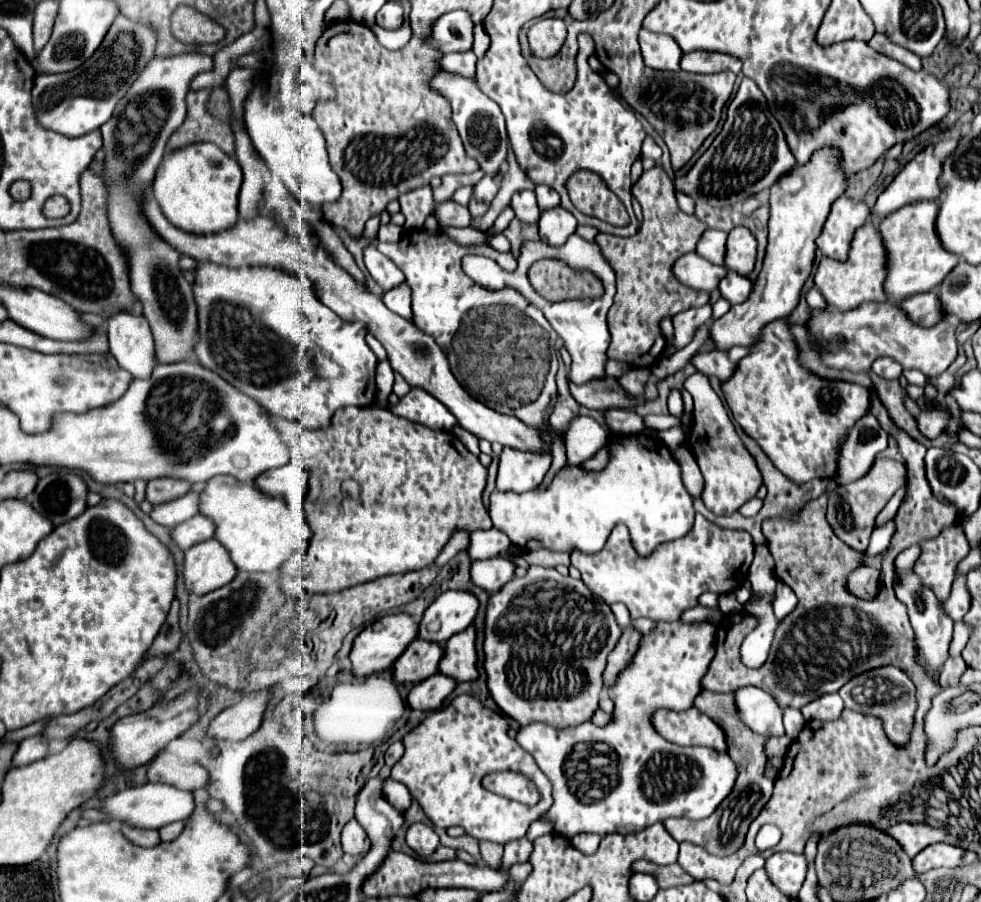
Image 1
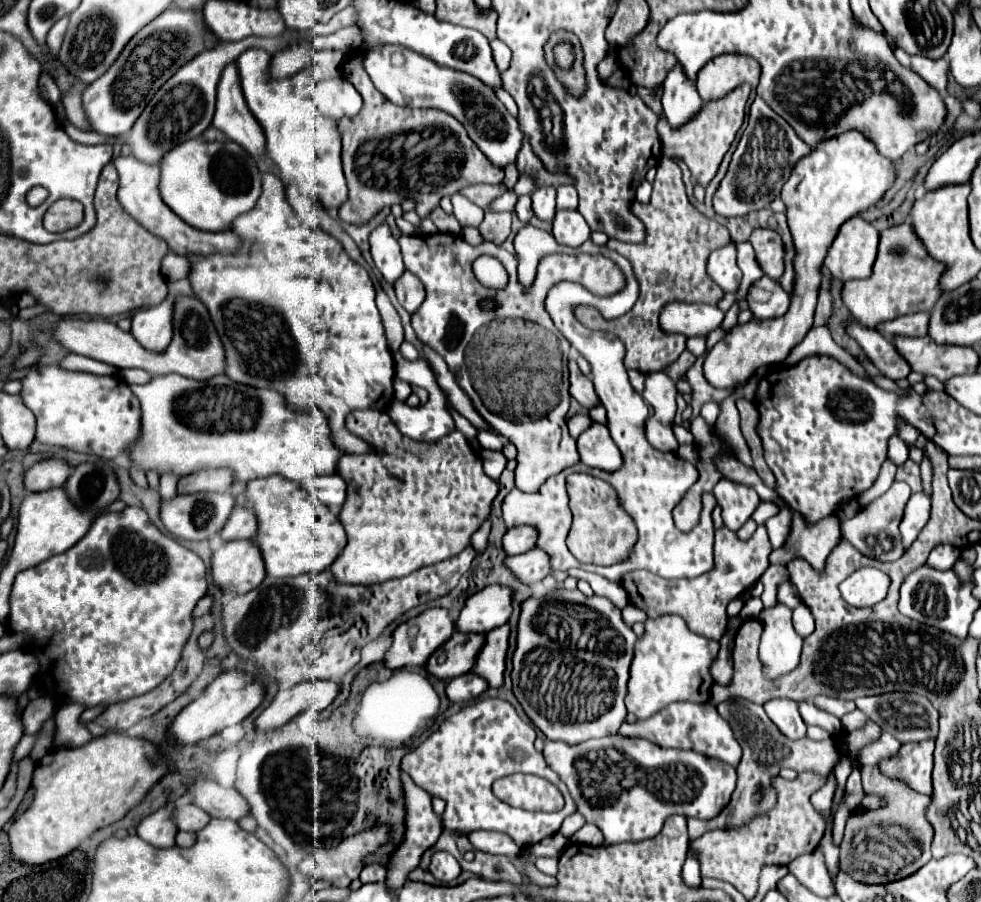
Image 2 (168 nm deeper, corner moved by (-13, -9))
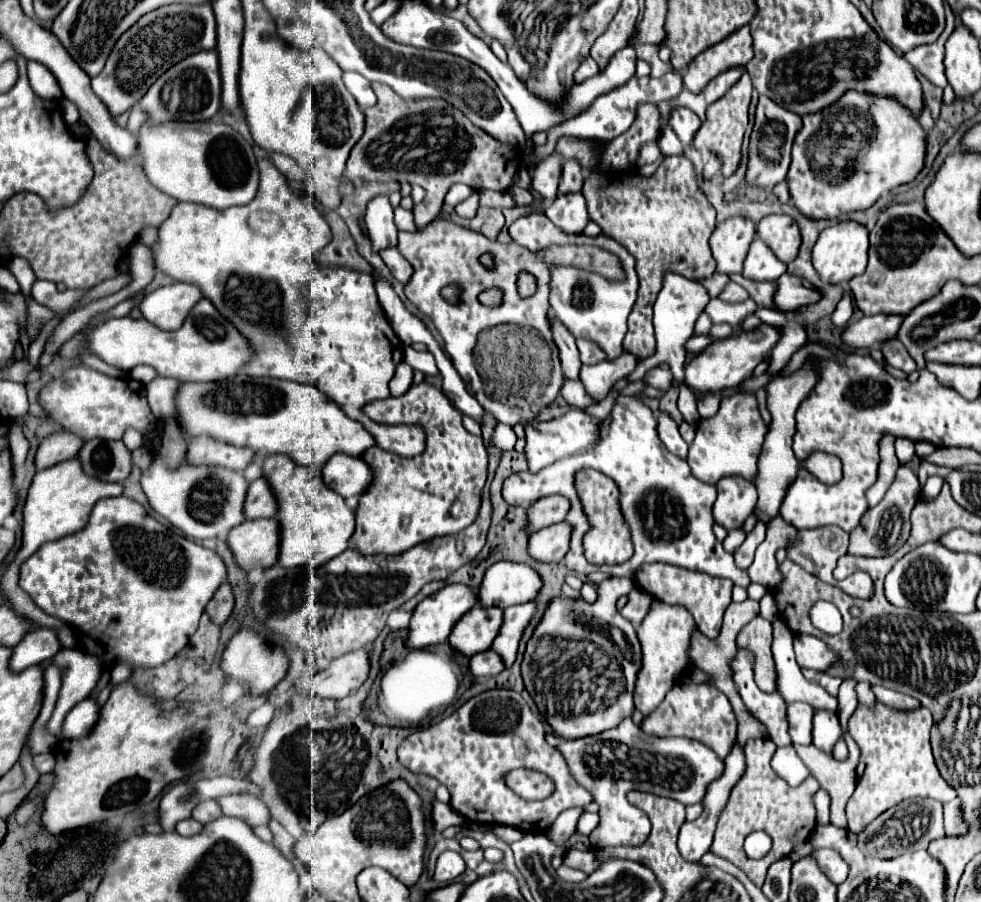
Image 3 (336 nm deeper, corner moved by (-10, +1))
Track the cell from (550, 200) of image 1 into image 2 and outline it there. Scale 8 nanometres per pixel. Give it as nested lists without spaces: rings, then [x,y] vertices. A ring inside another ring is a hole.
[[[574,184],[558,186],[558,210],[576,210],[578,208],[578,194]]]

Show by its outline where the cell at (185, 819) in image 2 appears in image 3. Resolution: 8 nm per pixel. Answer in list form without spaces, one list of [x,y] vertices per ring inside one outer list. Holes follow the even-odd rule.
[[[205,800],[205,802],[197,804],[197,808],[193,808],[193,814],[191,814],[191,818],[201,824],[207,824],[219,816],[221,816],[221,808],[219,808],[219,804],[215,804],[215,800]]]

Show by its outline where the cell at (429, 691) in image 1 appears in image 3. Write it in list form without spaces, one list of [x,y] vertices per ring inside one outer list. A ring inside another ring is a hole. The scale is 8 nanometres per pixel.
[[[485,650],[479,652],[475,656],[471,656],[469,660],[469,674],[473,678],[483,678],[483,676],[495,676],[503,670],[503,662],[501,658],[493,652],[493,650]]]

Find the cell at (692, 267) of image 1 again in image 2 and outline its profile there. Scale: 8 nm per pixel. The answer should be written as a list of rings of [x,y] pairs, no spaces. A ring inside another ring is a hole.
[[[730,242],[728,246],[718,248],[708,258],[708,276],[724,290],[724,292],[736,292],[742,272],[736,264],[736,244]]]

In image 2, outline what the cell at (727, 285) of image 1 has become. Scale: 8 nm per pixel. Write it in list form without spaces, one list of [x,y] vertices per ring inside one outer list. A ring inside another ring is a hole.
[[[764,276],[760,282],[752,286],[746,300],[758,320],[780,318],[788,312],[790,306],[790,294],[782,290],[778,280],[772,280],[768,276]]]

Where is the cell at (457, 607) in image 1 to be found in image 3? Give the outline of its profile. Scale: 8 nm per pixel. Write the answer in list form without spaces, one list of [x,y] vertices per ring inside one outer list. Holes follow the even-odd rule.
[[[497,562],[491,568],[487,568],[477,598],[481,608],[495,606],[505,610],[509,606],[533,600],[539,588],[541,578],[529,566],[513,562]]]

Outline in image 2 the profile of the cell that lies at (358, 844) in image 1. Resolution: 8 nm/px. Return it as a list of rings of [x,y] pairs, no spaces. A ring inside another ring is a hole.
[[[372,862],[372,864],[368,864],[368,866],[362,870],[360,880],[362,880],[362,884],[370,884],[370,882],[386,882],[386,870],[384,870],[380,864]]]

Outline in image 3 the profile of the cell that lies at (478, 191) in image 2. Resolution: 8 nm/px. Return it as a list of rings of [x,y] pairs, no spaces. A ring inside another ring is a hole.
[[[481,190],[479,192],[479,204],[491,206],[491,208],[513,208],[515,206],[509,192],[493,192],[493,190]]]

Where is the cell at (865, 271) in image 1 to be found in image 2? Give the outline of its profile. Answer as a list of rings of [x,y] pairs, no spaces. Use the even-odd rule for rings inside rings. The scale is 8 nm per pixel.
[[[910,224],[890,226],[880,234],[880,250],[874,262],[872,276],[866,280],[850,280],[842,288],[842,300],[848,306],[854,320],[866,328],[874,328],[880,322],[912,314],[912,312],[930,312],[938,298],[944,294],[940,278],[946,266],[936,262],[924,248],[922,240]]]

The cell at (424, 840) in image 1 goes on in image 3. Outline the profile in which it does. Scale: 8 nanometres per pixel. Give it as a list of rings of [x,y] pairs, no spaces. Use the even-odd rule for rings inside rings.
[[[443,852],[437,860],[437,866],[435,866],[435,880],[437,882],[451,882],[453,878],[457,878],[461,872],[465,870],[465,862],[461,860],[461,856],[457,852]]]

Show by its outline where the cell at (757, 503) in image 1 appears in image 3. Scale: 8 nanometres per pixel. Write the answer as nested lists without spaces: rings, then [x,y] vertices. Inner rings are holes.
[[[735,528],[727,532],[727,538],[723,540],[723,548],[727,552],[735,552],[735,548],[745,540],[745,530],[743,528]]]

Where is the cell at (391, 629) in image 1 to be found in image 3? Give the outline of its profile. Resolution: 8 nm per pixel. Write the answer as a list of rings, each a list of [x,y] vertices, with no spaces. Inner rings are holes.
[[[447,584],[445,588],[441,588],[439,592],[427,596],[425,600],[421,600],[417,604],[417,608],[413,610],[411,622],[409,622],[409,636],[405,640],[405,646],[411,650],[421,650],[439,642],[445,642],[451,634],[451,628],[457,624],[457,620],[469,612],[473,606],[477,604],[477,596],[463,584]]]

